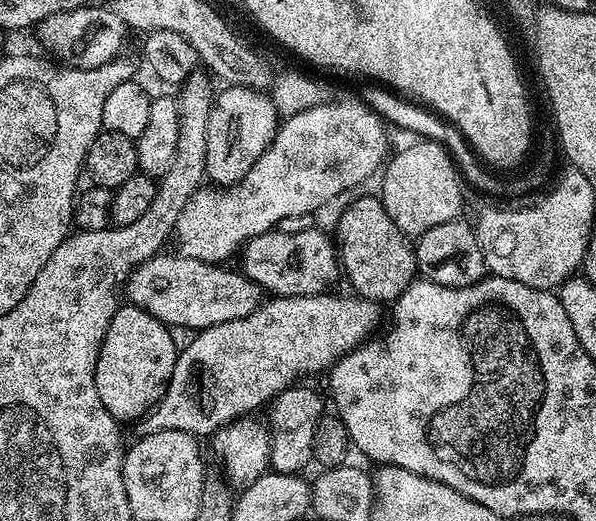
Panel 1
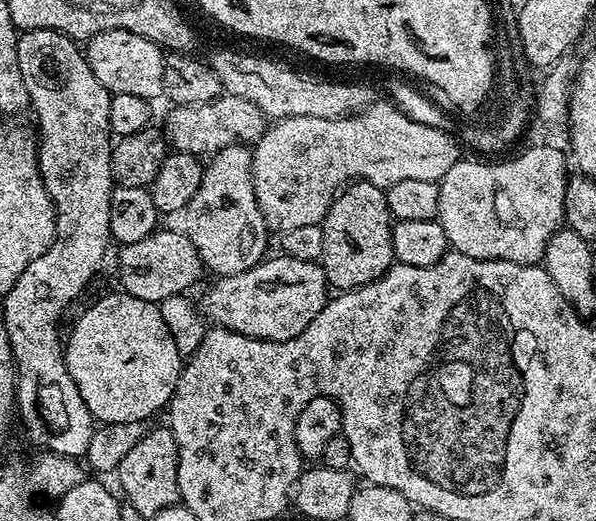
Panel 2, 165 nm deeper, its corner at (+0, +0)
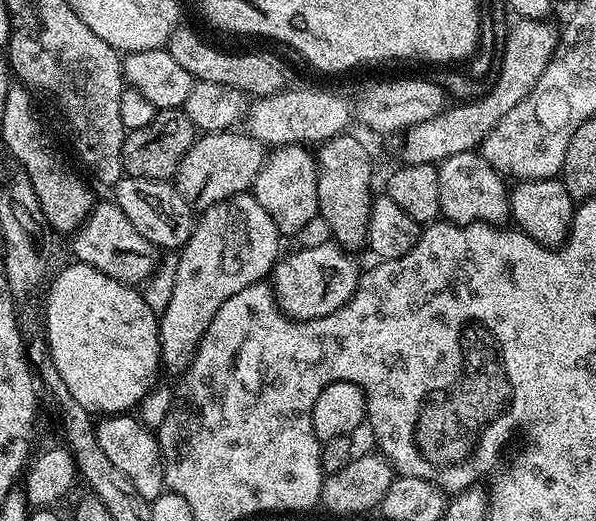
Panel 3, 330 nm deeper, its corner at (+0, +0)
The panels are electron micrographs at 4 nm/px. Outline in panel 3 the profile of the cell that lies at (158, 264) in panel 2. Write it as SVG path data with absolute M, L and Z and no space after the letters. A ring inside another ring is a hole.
M115 202L97 203L83 224L76 229L71 240L72 252L76 255L73 257L79 263L89 264L91 268L102 270L102 274L123 284L143 285L156 271L158 263L156 245L142 238L142 234L138 234L138 230L130 226L130 218L122 214L122 210Z

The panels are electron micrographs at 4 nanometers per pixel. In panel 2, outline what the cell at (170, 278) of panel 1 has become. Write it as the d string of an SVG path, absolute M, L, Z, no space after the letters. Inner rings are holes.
M276 254L273 260L265 258L242 274L222 276L211 282L213 284L201 294L200 302L198 300L201 317L209 325L228 328L255 340L289 340L302 334L302 330L306 330L306 326L310 326L310 322L318 318L318 314L330 299L330 285L319 263L302 262L298 258L290 258L283 254Z

